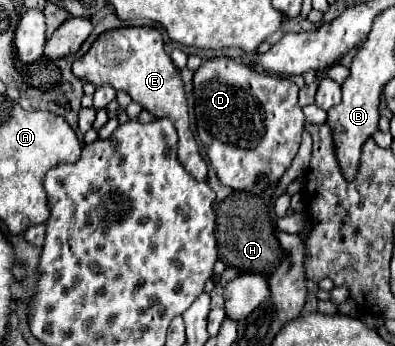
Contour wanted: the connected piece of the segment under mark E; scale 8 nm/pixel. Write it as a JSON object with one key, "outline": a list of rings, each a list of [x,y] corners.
{"outline":[[[131,26],[131,28],[117,28],[117,30],[103,32],[91,44],[89,52],[83,58],[73,62],[73,74],[95,86],[109,84],[115,90],[123,90],[133,98],[133,102],[141,104],[143,110],[147,110],[155,118],[169,118],[179,134],[177,160],[197,180],[207,178],[207,164],[201,158],[199,146],[189,130],[189,114],[187,114],[183,82],[181,82],[181,76],[179,76],[177,68],[173,66],[171,58],[163,50],[163,38],[157,28]]]}

